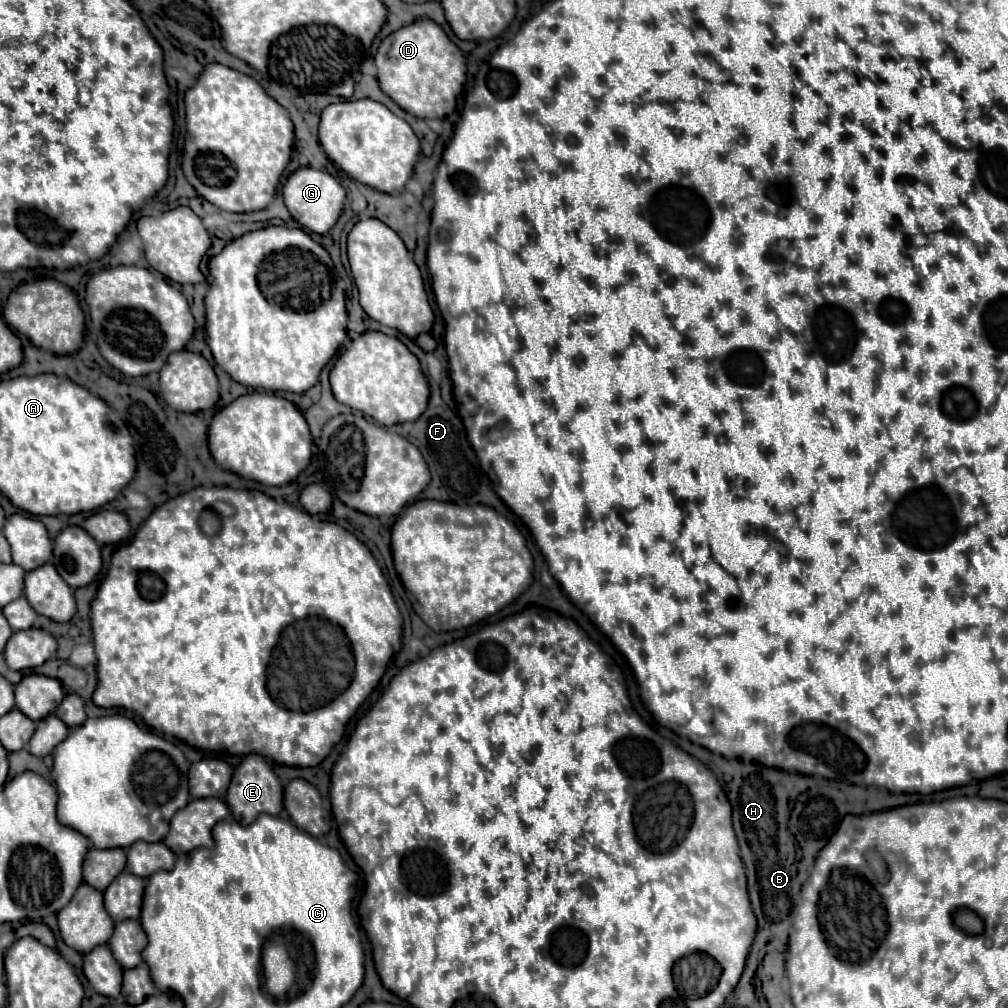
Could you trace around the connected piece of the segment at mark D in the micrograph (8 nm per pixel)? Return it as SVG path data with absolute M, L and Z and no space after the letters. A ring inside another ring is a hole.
M421 18L419 22L389 34L377 50L375 66L381 90L417 118L449 116L457 106L457 96L463 90L467 74L463 52L429 18Z

